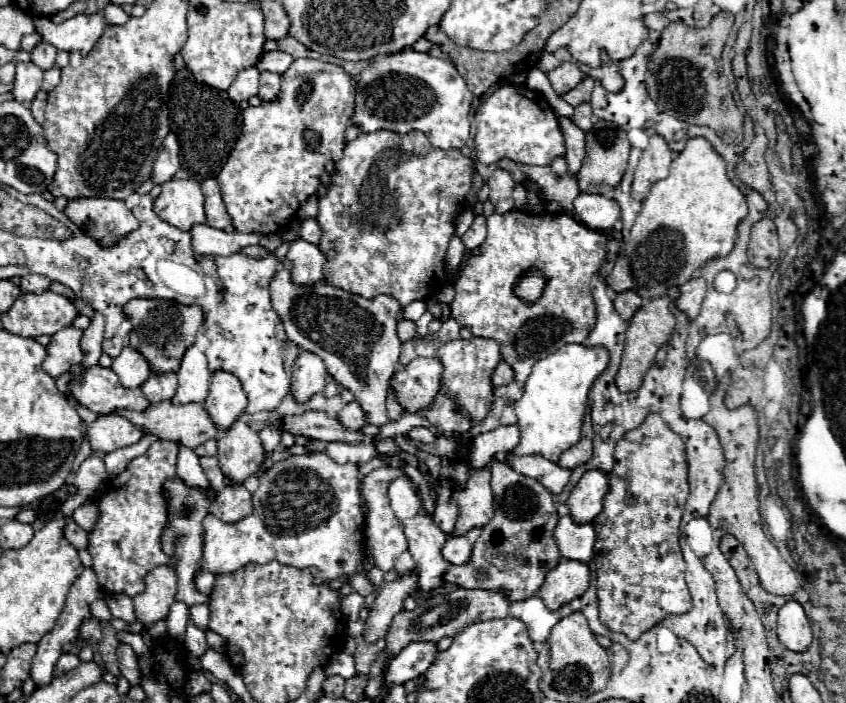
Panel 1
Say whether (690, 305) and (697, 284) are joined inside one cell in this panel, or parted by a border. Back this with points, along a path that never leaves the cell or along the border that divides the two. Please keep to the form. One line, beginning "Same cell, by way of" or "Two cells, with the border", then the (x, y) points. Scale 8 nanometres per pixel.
Same cell, by way of (692, 294)

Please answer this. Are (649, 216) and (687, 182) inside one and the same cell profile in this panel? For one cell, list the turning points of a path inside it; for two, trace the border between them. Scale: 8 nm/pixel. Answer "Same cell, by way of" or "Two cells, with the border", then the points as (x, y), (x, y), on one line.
Same cell, by way of (670, 198)

